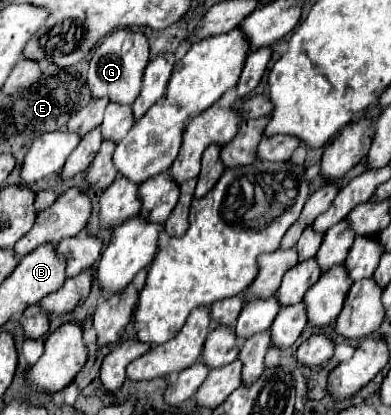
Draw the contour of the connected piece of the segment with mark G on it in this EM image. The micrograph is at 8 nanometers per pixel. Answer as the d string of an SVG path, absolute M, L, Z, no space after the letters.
M117 29L117 33L109 33L105 41L95 49L91 61L89 61L89 89L91 95L103 97L107 95L115 103L131 105L139 91L143 81L143 71L149 61L149 43L141 31L129 31L129 29Z

